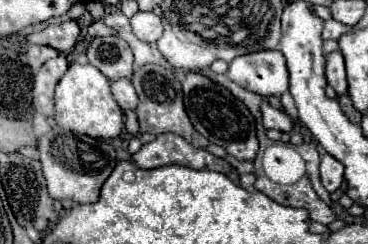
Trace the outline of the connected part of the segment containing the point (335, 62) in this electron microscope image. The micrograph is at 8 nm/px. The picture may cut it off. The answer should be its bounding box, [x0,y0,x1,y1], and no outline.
[325,50,347,94]

